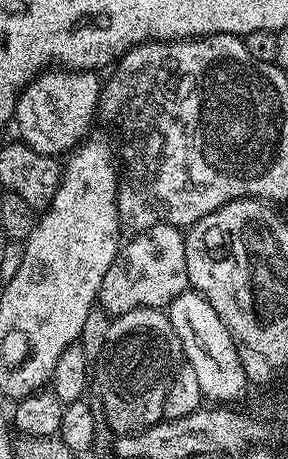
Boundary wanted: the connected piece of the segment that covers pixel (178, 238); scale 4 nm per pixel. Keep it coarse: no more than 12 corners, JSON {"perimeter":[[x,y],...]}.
{"perimeter":[[167,223],[118,248],[107,315],[165,308],[188,287],[185,234]]}

